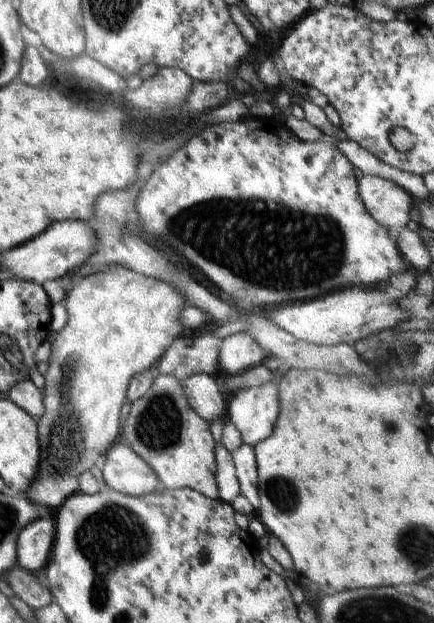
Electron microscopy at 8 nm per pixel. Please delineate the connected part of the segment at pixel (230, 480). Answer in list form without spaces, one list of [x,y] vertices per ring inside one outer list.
[[[225,446],[215,448],[216,470],[215,479],[219,499],[231,503],[240,494],[240,485],[236,476],[236,467],[230,452]]]

